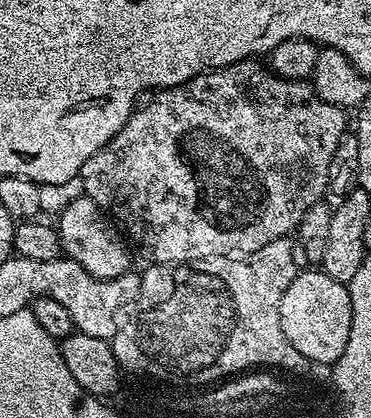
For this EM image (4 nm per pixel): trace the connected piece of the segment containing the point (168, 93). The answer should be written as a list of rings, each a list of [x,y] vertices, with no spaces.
[[[255,58],[239,60],[236,64],[203,72],[189,82],[177,85],[176,88],[162,89],[150,97],[152,100],[144,108],[136,107],[129,119],[123,123],[121,131],[104,148],[94,152],[84,162],[83,169],[77,177],[82,195],[102,208],[116,225],[121,226],[128,237],[131,235],[147,251],[148,261],[157,264],[186,264],[189,260],[200,260],[210,256],[248,256],[250,252],[261,250],[261,246],[269,246],[271,240],[290,237],[298,229],[305,210],[309,210],[309,206],[320,203],[326,197],[329,162],[333,162],[333,154],[348,131],[348,113],[320,100],[315,95],[314,87],[307,80],[286,80],[275,75],[270,67],[263,65],[262,68],[259,62]]]

